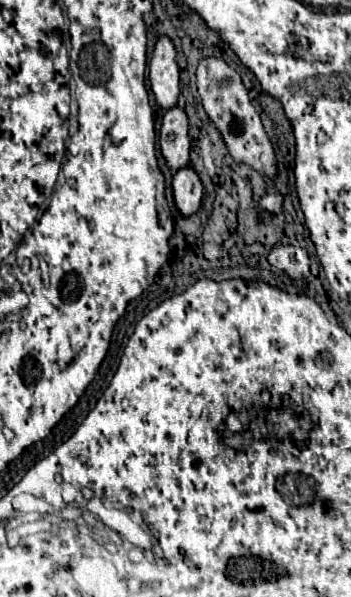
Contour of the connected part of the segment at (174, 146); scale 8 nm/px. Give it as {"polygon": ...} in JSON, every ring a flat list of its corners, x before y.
{"polygon":[[171,108,163,114,163,124,159,130,159,148,167,166,177,172,189,162,189,122,181,108]]}

